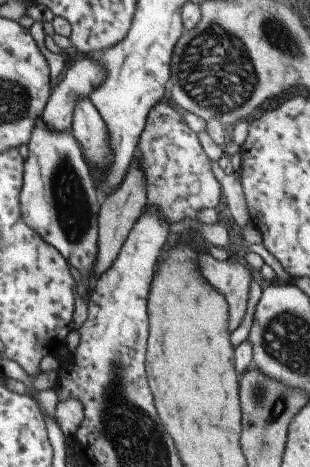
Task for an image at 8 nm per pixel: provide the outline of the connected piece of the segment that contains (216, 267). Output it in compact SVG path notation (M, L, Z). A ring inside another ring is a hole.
M210 255L197 258L197 268L202 278L225 298L228 309L227 331L232 333L243 320L249 283L252 280L250 270L243 264L214 260Z

